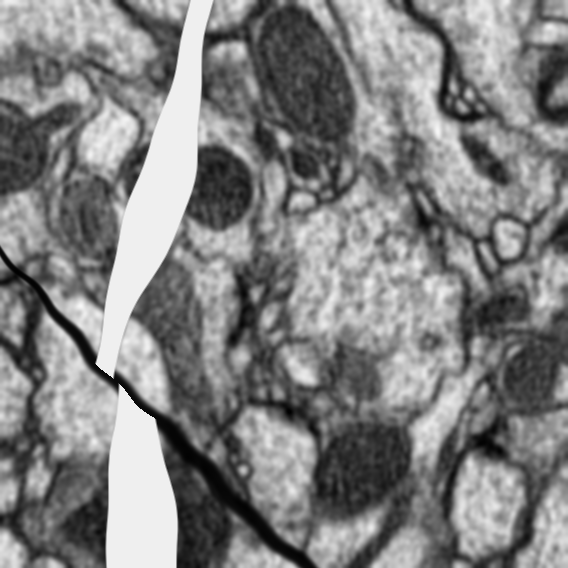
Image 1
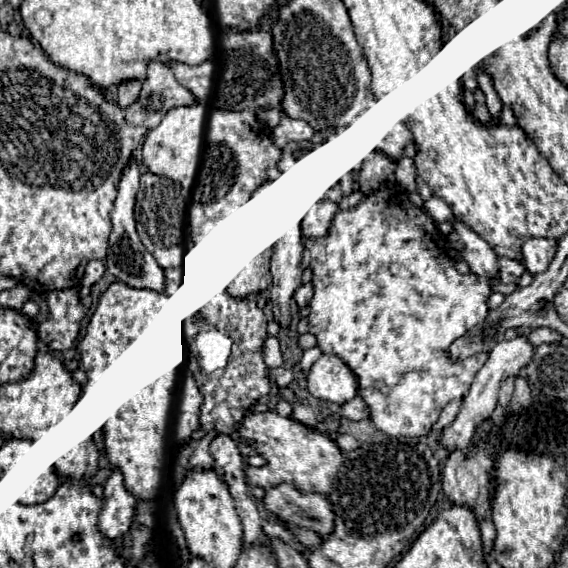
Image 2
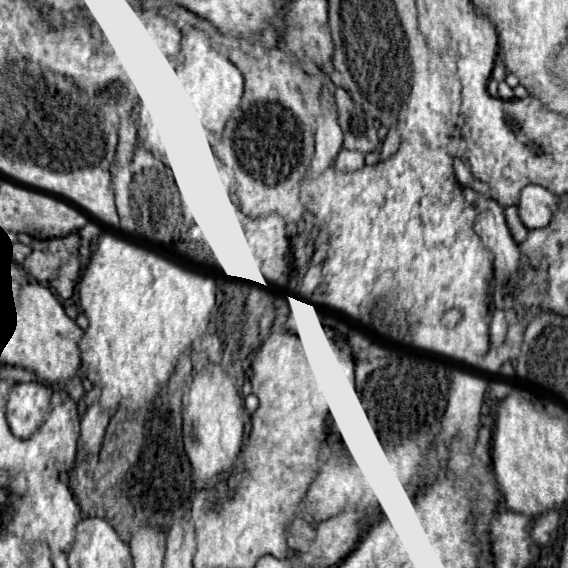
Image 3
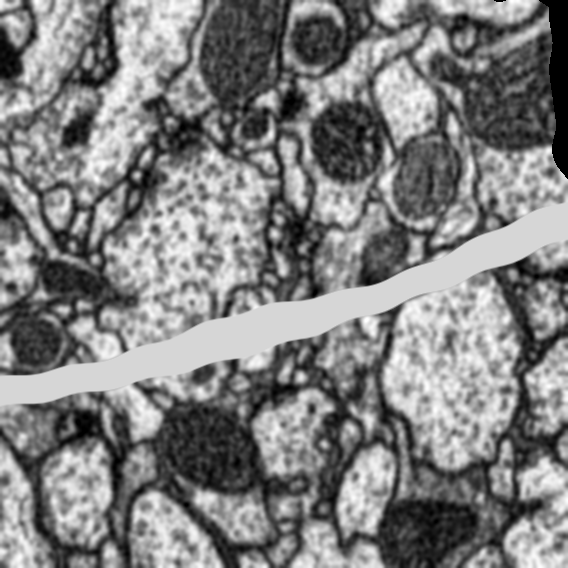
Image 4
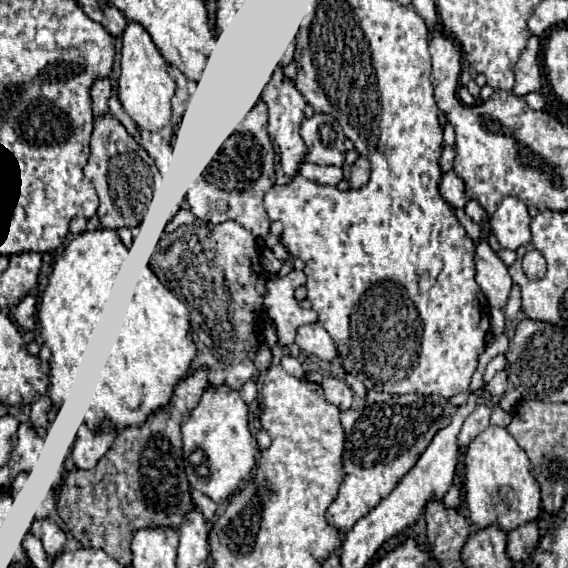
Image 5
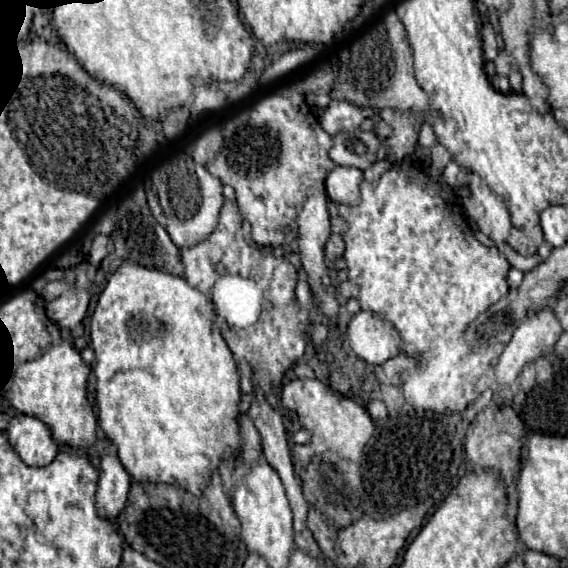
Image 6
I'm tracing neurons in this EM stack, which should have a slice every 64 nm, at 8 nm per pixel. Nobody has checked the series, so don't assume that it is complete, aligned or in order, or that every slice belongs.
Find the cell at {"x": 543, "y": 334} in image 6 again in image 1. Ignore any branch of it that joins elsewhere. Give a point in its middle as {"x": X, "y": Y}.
{"x": 429, "y": 432}

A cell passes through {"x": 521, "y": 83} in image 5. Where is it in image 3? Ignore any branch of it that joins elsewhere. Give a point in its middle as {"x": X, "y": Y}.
{"x": 566, "y": 66}

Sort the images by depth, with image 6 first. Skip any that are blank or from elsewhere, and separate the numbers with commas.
6, 2, 4, 1, 3, 5

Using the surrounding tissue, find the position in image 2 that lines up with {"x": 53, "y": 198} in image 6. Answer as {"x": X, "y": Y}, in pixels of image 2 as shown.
{"x": 21, "y": 193}

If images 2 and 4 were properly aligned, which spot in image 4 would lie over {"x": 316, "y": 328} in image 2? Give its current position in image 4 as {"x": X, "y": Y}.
{"x": 256, "y": 260}

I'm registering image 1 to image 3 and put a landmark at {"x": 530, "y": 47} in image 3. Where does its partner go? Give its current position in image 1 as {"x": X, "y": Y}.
{"x": 483, "y": 57}

